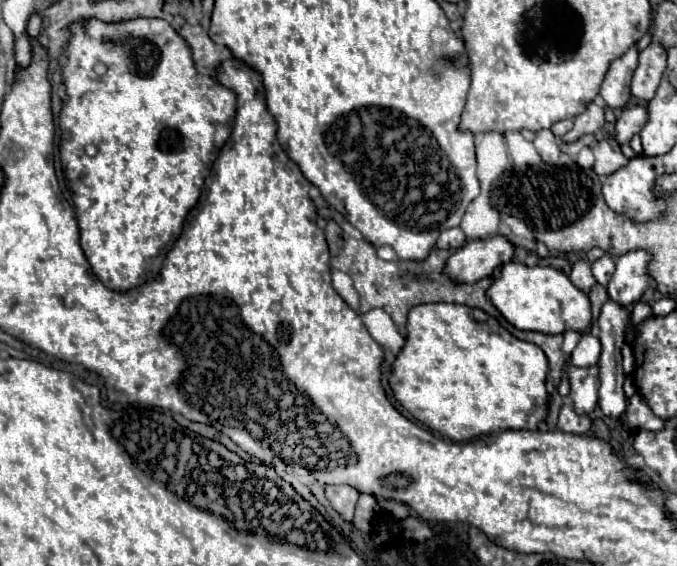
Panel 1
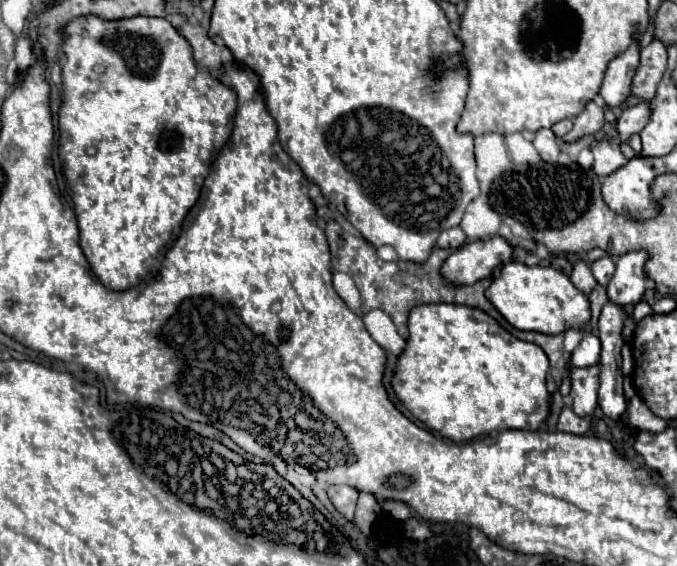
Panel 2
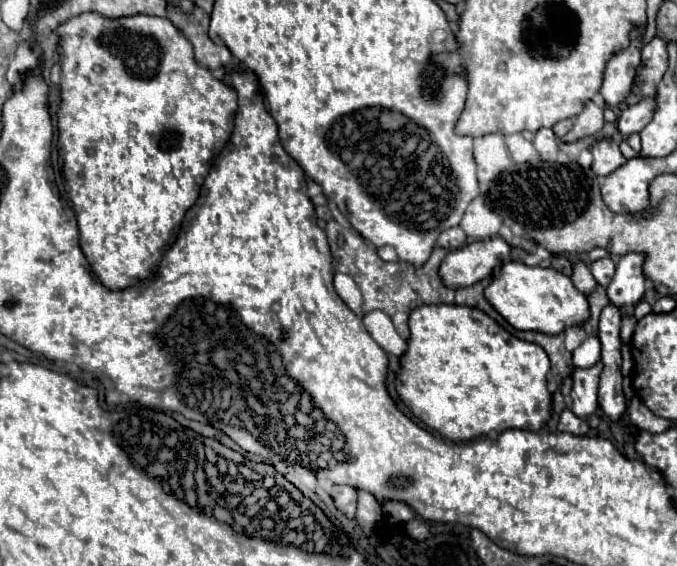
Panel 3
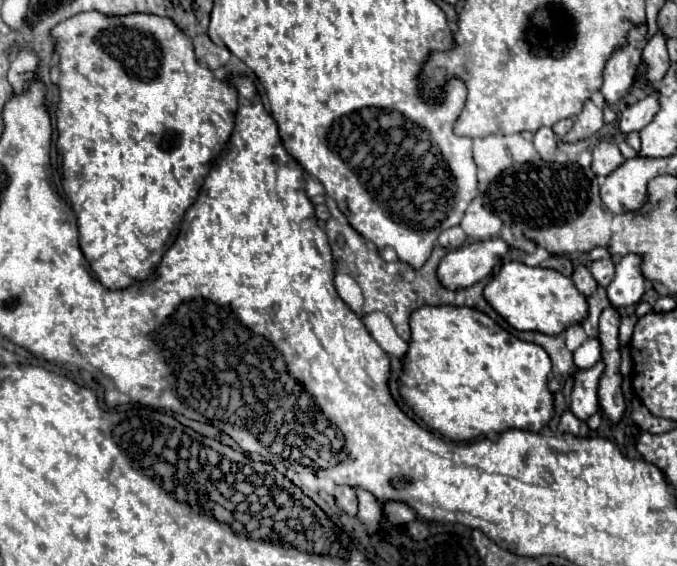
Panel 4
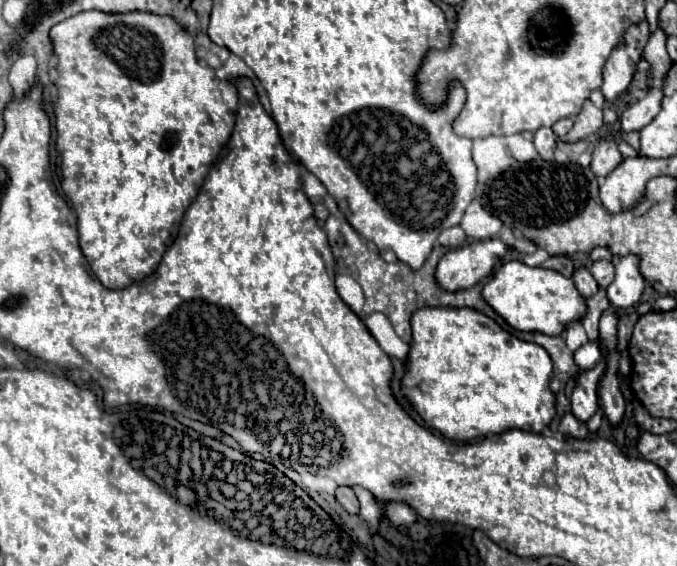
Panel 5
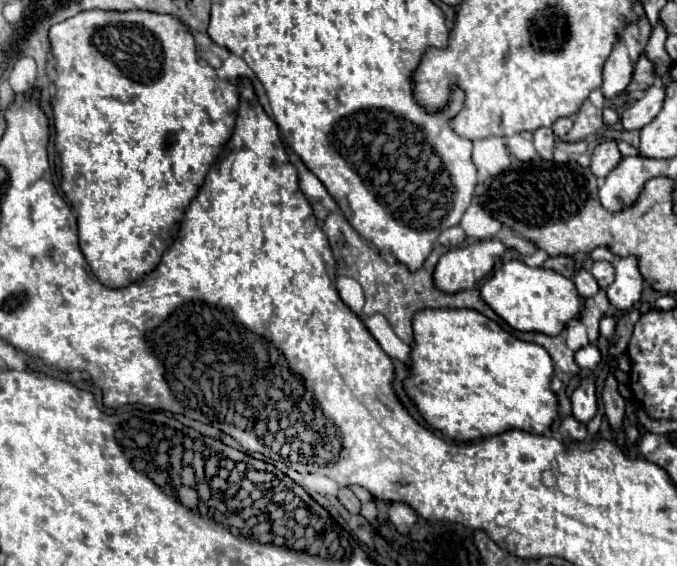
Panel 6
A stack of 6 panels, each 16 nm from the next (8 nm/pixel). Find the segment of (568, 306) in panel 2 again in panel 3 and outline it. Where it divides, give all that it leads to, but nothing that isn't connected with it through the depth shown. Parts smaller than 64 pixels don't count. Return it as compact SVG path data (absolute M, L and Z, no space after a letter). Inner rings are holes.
M506 262L484 290L488 302L516 330L534 330L542 334L562 334L566 328L584 326L590 318L588 298L572 284L568 276L554 268L526 266L522 262Z

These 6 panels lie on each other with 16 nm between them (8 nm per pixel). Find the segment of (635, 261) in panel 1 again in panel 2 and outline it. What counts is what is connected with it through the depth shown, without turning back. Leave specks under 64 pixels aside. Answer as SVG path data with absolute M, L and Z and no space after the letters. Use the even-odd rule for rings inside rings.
M628 252L620 258L616 258L616 272L608 284L608 298L620 306L632 306L640 302L648 274L646 274L646 262L648 252Z

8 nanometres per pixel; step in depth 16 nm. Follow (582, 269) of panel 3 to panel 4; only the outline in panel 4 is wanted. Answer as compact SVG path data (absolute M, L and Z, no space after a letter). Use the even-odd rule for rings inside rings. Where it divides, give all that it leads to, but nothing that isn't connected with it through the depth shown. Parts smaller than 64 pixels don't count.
M578 264L576 268L574 268L574 274L572 274L572 282L574 282L574 286L584 294L584 296L590 296L594 290L596 290L596 280L594 280L594 276L590 274L590 270L584 266L584 264Z

